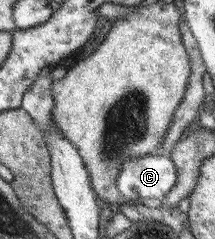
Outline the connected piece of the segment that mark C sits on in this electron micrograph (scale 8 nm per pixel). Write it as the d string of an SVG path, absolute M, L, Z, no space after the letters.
M158 153L155 155L144 155L130 158L124 162L121 172L115 178L115 188L125 199L157 199L165 200L167 191L175 182L176 172L174 164L168 155Z

